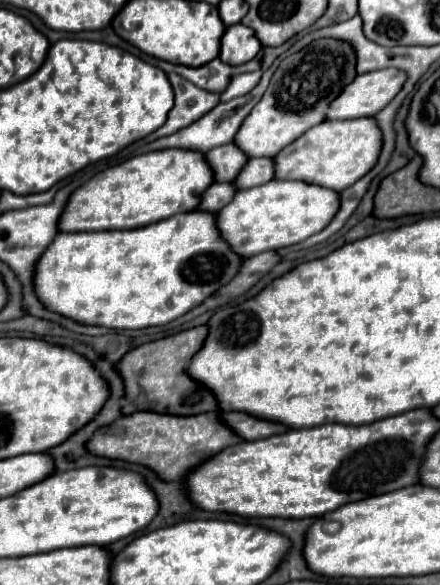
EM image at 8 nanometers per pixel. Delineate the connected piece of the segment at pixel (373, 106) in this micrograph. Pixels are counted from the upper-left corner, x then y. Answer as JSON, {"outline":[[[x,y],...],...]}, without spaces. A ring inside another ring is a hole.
{"outline":[[[380,69],[358,75],[354,83],[348,83],[342,95],[330,103],[326,121],[376,115],[402,89],[404,81],[406,73],[398,69]]]}

